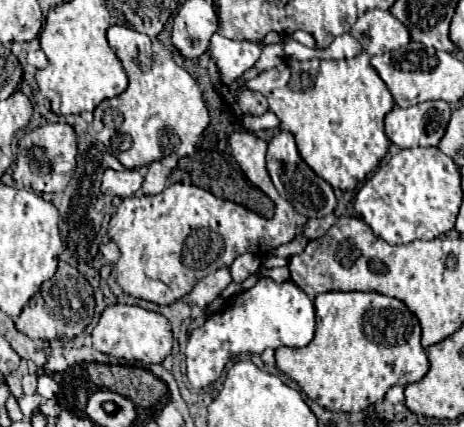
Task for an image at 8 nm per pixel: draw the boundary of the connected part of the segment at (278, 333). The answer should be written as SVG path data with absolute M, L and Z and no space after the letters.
M260 279L252 289L230 299L224 311L210 315L202 327L192 331L186 345L188 379L194 389L206 389L220 379L226 363L240 353L262 353L264 349L278 349L282 345L306 347L314 337L314 329L314 303L298 285L292 281L276 283Z

